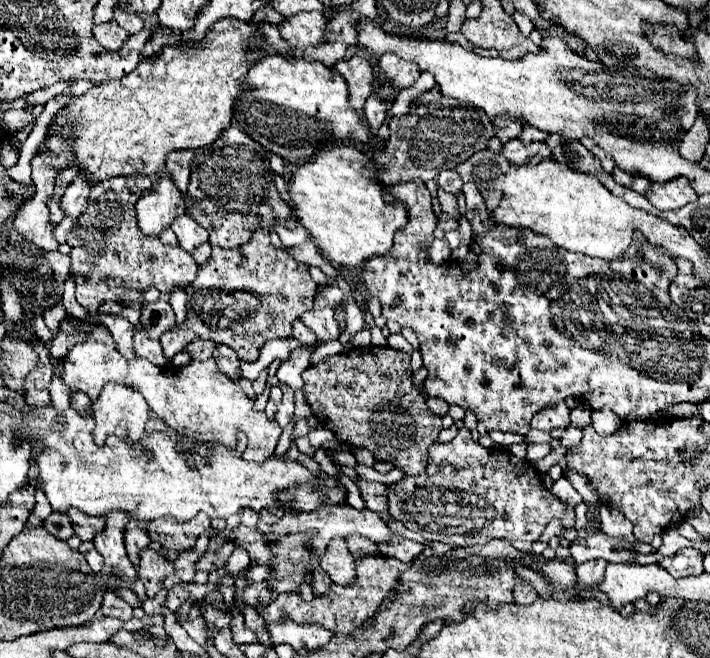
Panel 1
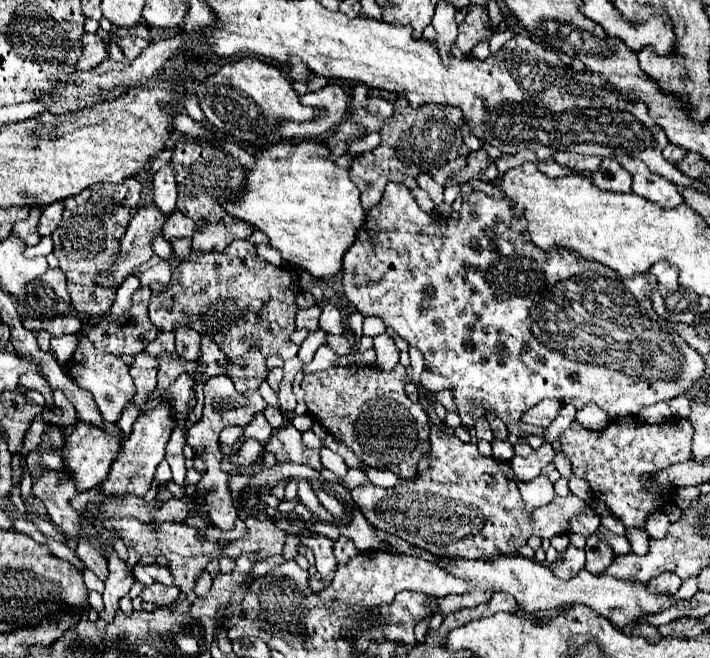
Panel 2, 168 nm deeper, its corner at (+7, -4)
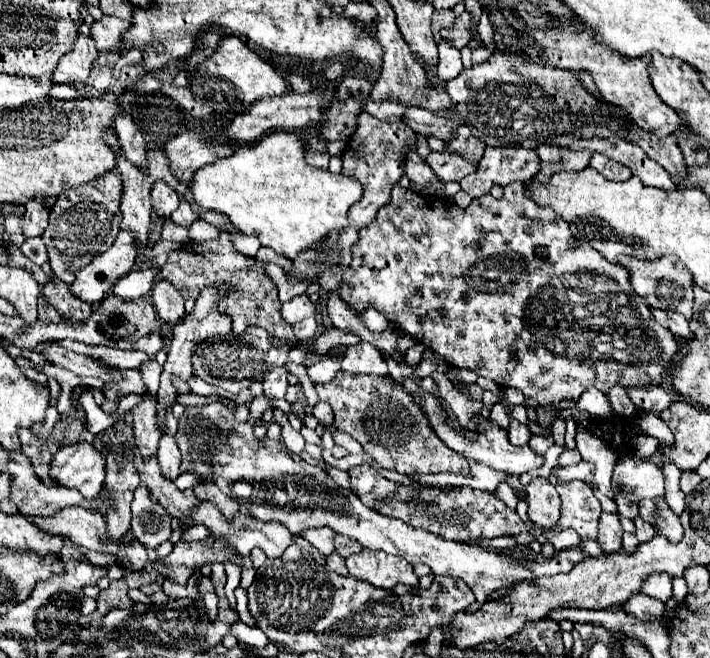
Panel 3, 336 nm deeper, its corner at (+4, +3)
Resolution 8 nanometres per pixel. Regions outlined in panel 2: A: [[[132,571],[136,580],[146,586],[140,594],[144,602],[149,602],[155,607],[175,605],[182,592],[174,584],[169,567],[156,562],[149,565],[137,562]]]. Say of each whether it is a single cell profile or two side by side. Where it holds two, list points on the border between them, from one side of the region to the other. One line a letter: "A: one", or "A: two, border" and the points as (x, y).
A: two, border (174, 585), (153, 583), (146, 587)

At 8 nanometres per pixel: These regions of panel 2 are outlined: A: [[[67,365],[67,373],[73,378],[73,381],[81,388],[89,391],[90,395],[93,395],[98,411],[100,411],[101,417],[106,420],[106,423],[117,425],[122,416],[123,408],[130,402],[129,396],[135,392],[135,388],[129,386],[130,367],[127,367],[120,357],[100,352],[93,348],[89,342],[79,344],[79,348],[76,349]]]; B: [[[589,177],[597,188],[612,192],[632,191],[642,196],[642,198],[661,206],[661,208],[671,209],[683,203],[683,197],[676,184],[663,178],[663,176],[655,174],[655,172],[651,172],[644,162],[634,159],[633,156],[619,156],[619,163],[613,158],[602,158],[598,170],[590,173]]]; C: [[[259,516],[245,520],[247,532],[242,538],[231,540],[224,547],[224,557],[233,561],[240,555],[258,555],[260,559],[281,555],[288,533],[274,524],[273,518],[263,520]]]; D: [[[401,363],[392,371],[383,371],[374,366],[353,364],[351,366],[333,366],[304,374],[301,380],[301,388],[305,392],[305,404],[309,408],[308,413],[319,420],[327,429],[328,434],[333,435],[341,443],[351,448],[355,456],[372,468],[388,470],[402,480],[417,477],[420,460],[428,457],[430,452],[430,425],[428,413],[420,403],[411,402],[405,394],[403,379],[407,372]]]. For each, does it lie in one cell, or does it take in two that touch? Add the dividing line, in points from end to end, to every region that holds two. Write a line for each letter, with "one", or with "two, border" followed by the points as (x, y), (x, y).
A: one
B: two, border (617, 163), (630, 175), (632, 190)
C: one
D: one

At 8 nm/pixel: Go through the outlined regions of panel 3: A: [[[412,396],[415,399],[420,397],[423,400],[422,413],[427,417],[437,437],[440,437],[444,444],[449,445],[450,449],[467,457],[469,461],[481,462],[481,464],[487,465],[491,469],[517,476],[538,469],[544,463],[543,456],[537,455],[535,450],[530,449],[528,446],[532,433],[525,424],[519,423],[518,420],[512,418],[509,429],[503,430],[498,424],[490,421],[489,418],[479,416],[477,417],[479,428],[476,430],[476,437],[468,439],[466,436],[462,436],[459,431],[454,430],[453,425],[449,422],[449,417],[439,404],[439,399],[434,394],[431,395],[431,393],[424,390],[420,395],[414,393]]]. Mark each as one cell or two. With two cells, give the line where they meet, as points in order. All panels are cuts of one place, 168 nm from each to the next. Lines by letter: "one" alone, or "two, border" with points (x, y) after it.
A: two, border (507, 430), (507, 438), (513, 444), (527, 445)

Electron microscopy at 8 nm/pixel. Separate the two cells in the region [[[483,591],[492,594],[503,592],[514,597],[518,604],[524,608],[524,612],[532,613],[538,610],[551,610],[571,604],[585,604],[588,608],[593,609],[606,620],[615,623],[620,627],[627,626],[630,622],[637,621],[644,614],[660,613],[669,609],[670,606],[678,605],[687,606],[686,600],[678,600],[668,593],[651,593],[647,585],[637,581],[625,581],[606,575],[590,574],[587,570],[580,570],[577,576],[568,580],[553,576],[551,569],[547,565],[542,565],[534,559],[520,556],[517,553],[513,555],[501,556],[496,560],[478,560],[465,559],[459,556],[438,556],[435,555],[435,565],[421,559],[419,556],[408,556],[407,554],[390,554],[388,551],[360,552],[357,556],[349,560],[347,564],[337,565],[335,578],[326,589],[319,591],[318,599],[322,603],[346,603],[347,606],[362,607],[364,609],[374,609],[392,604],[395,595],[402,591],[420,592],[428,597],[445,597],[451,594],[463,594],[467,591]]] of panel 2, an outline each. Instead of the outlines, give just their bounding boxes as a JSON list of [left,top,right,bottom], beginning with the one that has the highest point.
[[319,551,468,609],[435,553,689,627]]

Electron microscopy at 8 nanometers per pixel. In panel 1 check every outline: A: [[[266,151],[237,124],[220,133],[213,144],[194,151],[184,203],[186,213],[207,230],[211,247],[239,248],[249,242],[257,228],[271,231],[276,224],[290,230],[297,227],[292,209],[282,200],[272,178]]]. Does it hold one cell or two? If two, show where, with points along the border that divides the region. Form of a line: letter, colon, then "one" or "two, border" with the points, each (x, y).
A: one

